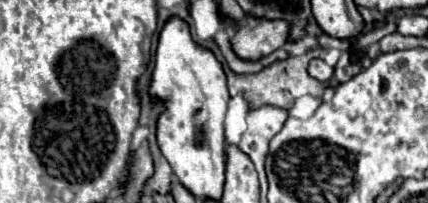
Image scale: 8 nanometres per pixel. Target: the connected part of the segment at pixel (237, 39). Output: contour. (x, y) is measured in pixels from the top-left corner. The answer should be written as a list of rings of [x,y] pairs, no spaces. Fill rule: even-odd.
[[[245,16],[243,34],[229,34],[231,48],[241,60],[259,60],[287,42],[289,26],[285,22],[265,22]]]

